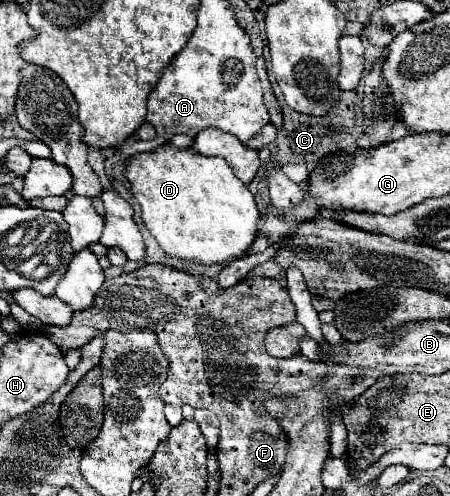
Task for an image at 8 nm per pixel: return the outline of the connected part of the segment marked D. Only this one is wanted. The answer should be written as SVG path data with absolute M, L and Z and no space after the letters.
M155 148L153 152L143 152L131 156L127 162L125 178L133 184L131 192L141 204L141 218L149 232L155 236L165 254L183 260L197 260L201 264L229 264L243 254L249 254L257 230L261 212L257 210L255 196L249 188L235 178L229 164L219 156L199 156L191 148Z

